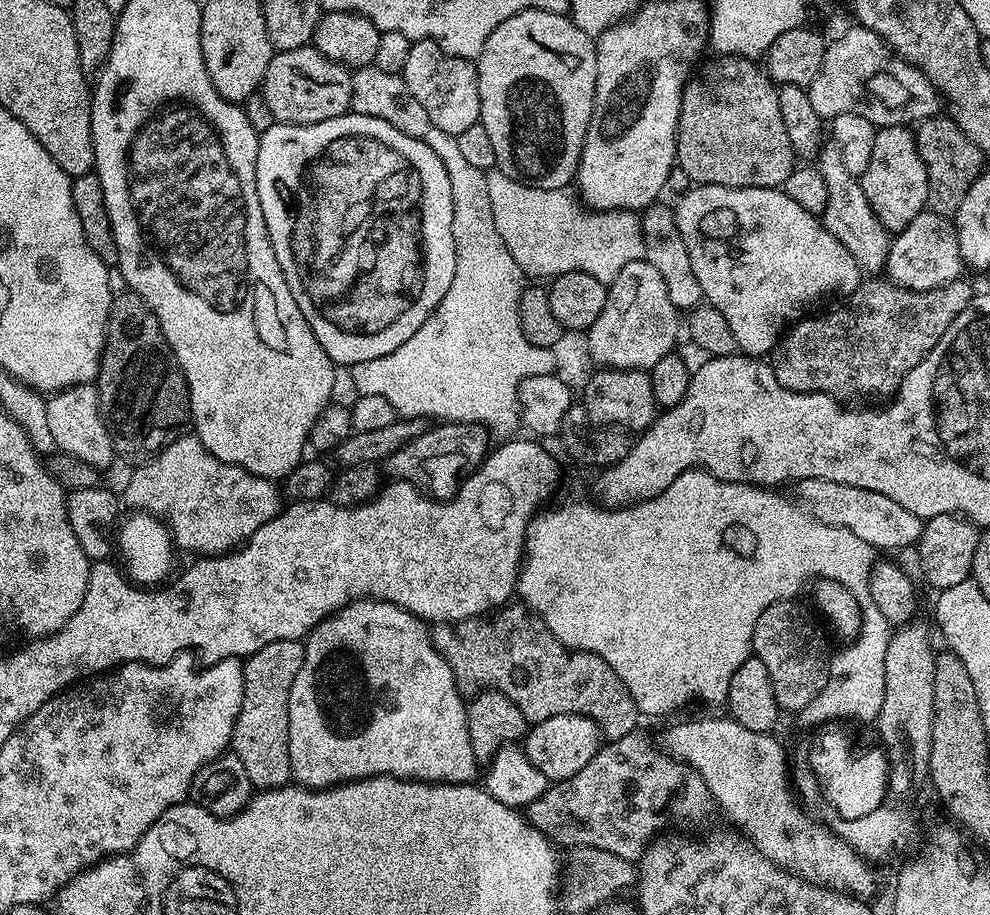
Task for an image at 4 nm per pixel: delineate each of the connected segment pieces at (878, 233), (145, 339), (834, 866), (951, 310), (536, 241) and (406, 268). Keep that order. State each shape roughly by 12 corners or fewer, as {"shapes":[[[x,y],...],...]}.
{"shapes":[[[828,146],[818,157],[828,201],[822,222],[868,274],[893,237],[859,179]],[[137,292],[113,295],[94,383],[117,457],[189,431],[184,372]],[[727,715],[663,751],[764,857],[871,899],[869,863],[792,794],[773,733]],[[865,279],[770,353],[791,392],[895,396],[971,302]],[[487,173],[494,226],[525,277],[609,285],[644,259],[635,211]],[[354,111],[259,133],[290,294],[333,364],[454,279],[423,138]]]}

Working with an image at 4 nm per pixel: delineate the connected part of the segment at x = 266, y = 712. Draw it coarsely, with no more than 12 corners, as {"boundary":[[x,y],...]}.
{"boundary":[[299,640],[243,661],[231,751],[253,789],[292,780],[290,686]]}

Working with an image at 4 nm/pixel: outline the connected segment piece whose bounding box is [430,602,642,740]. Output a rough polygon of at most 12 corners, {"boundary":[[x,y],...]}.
{"boundary":[[520,602],[433,623],[432,645],[472,698],[528,722],[588,716],[637,731],[626,682],[565,648]]}

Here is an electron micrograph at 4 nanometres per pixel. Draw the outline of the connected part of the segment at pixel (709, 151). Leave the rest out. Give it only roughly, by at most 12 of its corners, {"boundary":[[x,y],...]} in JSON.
{"boundary":[[717,55],[688,81],[693,185],[780,188],[797,167],[778,88]]}

